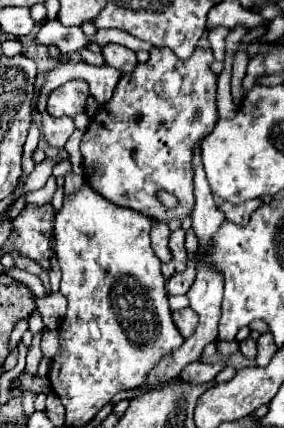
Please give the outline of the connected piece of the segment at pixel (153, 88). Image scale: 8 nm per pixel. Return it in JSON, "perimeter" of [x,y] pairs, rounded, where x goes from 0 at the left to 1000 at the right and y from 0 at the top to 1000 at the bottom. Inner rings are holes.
{"perimeter":[[[539,112],[532,117],[532,136],[511,145],[511,150],[482,150],[482,164],[468,164],[468,173],[433,173],[412,206],[405,206],[405,220],[391,229],[391,238],[363,243],[349,252],[349,262],[327,271],[306,308],[292,313],[292,327],[285,327],[285,360],[292,360],[292,393],[299,393],[299,421],[377,467],[391,467],[398,477],[419,477],[419,481],[454,481],[539,514],[574,514],[574,519],[595,519],[602,509],[630,509],[644,514],[651,505],[665,505],[680,495],[680,416],[673,416],[673,364],[680,364],[680,336],[701,332],[715,318],[729,318],[757,285],[764,285],[764,243],[757,243],[757,220],[764,220],[764,178],[743,168],[736,150],[750,145],[750,121],[743,112],[694,112],[687,126],[658,140],[637,140],[616,131],[609,117],[595,112]],[[560,449],[595,449],[609,458],[630,463],[630,481],[623,486],[588,486],[560,472],[553,453]]]}

